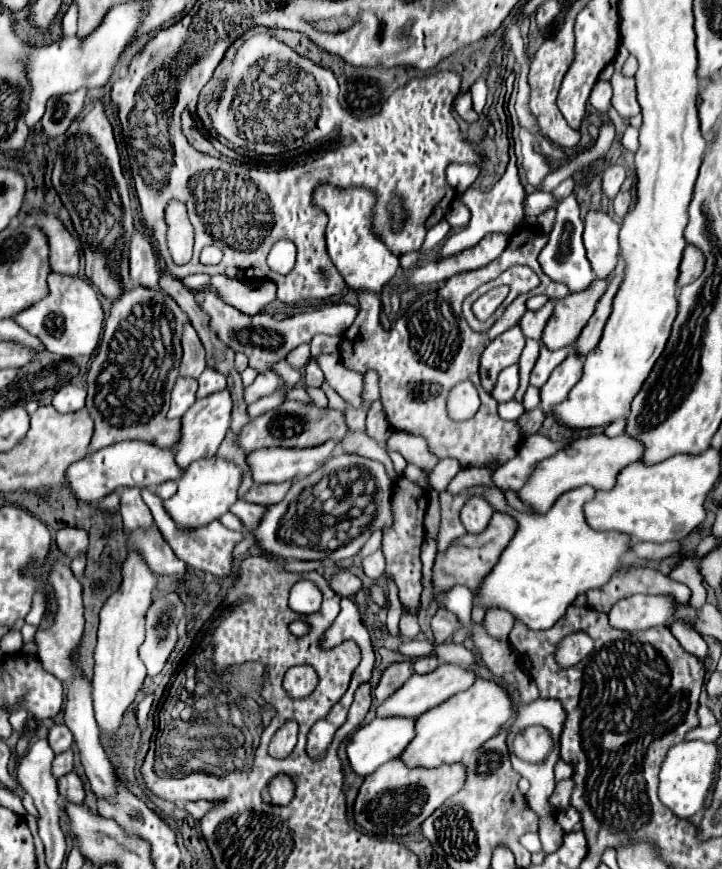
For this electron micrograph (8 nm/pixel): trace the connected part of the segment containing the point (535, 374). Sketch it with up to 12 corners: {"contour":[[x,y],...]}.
{"contour":[[540,348],[530,384],[544,386],[552,370],[568,356],[568,348]]}

